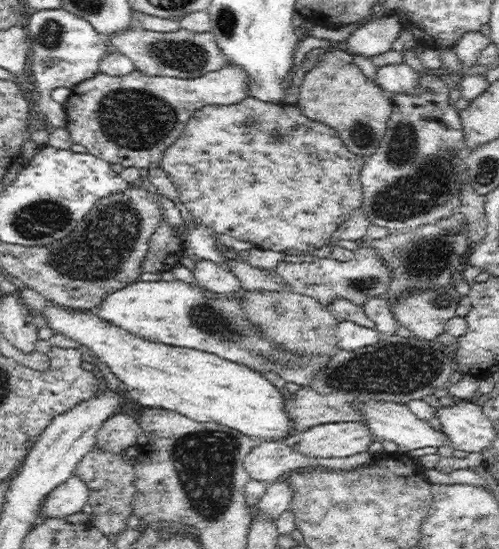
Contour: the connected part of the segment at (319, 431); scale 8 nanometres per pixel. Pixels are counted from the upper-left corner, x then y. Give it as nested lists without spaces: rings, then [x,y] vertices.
[[[329,422],[293,433],[284,441],[305,456],[343,458],[368,451],[373,444],[367,424],[360,422]]]

